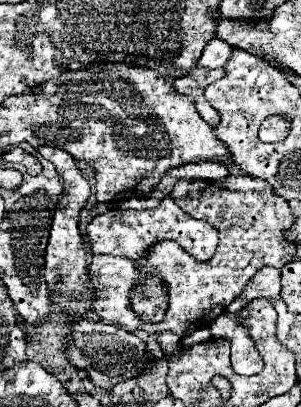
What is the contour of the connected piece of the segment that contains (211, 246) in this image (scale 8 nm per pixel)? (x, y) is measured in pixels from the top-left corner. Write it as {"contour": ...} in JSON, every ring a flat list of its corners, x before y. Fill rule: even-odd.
{"contour":[[165,197,159,207,155,209,141,209,141,211,121,211,121,209,109,209,103,215,97,215,87,225,87,235,91,243,93,253,109,253,109,255,125,255,125,257,143,257,147,249,159,241,159,239,173,239,177,241,189,255,195,259,211,259,211,255,217,249,219,233,209,225,207,221,193,219,185,211,181,211,173,199]]}

